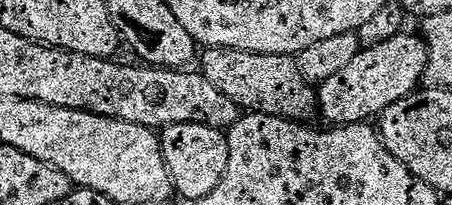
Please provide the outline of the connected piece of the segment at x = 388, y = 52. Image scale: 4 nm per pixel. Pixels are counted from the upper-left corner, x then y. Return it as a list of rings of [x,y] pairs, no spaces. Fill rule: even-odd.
[[[401,34],[378,45],[365,47],[343,70],[338,70],[338,74],[326,78],[326,82],[318,85],[319,115],[324,115],[329,120],[327,123],[332,126],[362,124],[371,121],[371,116],[394,107],[399,100],[406,99],[416,87],[421,87],[424,71],[428,65],[428,46],[419,35],[416,36]]]

